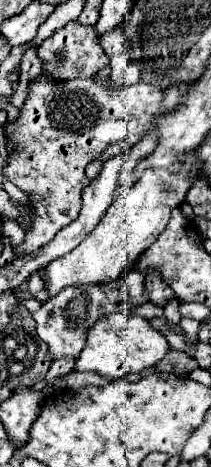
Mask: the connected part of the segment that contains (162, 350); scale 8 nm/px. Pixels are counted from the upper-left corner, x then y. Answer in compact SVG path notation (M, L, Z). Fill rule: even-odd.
M108 314L104 320L98 320L86 336L86 346L76 358L76 370L78 372L96 372L108 380L120 380L126 374L138 374L146 368L152 368L158 364L164 354L168 352L166 338L150 326L148 320L140 316L128 316L122 318L122 314Z

